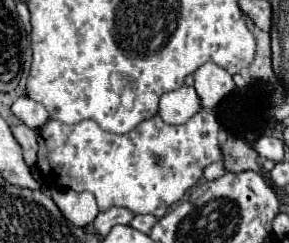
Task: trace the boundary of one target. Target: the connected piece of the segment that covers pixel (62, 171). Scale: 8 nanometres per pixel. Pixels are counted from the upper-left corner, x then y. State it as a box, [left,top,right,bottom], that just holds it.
[37,109,221,219]

